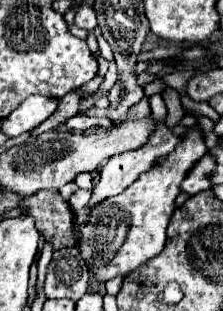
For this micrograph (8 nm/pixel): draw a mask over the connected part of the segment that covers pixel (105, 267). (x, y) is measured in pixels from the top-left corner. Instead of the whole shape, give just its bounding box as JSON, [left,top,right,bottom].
[79,126,207,282]

